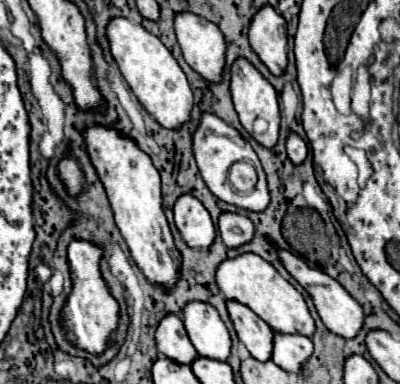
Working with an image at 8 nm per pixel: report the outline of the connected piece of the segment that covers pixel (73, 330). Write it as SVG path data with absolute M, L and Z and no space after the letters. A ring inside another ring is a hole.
M72 240L68 244L72 290L62 308L62 328L68 334L70 344L74 344L76 348L80 348L92 356L102 356L106 352L106 348L112 344L112 336L120 324L120 304L112 296L112 292L100 272L102 256L104 256L104 248L96 242Z

